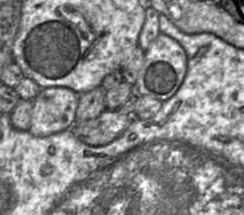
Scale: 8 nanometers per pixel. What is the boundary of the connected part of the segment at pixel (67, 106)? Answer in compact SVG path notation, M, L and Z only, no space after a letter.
M47 87L41 89L33 99L28 131L34 136L46 137L70 129L76 122L75 113L79 95L65 87Z

